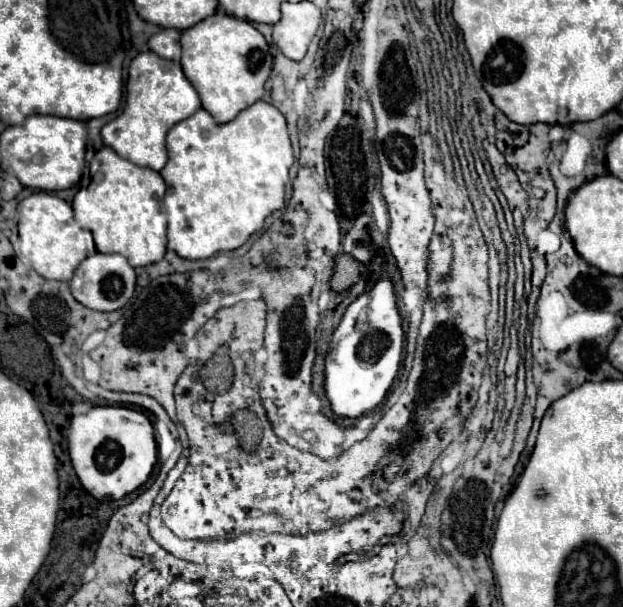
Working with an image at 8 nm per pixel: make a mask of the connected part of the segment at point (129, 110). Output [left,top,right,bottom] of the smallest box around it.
[101,52,201,170]

